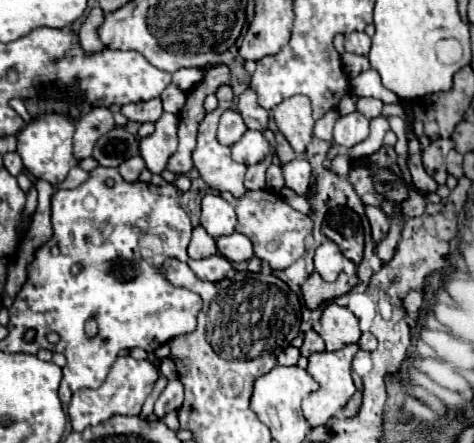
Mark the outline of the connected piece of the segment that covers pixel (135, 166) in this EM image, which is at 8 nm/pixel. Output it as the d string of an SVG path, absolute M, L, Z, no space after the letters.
M132 157L132 159L126 159L120 167L118 167L118 171L120 171L120 175L122 175L122 179L124 181L138 181L138 177L140 177L140 173L142 173L142 169L146 167L146 163L144 163L144 159L142 157Z

